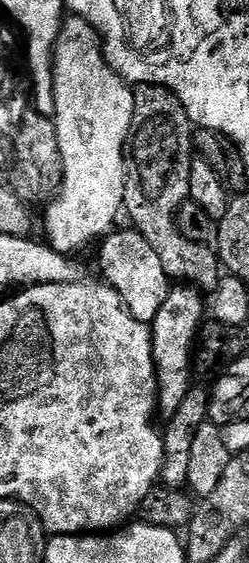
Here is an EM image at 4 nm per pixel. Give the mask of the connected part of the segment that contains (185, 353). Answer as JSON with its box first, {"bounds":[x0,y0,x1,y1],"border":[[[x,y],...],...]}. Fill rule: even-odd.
{"bounds":[149,285,208,421],"border":[[[189,285],[171,286],[168,298],[160,313],[156,313],[154,322],[149,324],[152,341],[152,357],[154,358],[154,380],[158,382],[156,392],[156,411],[163,420],[168,421],[180,409],[184,397],[188,397],[192,386],[192,360],[196,355],[198,332],[204,326],[208,315],[208,307],[204,302],[203,292]]]}

